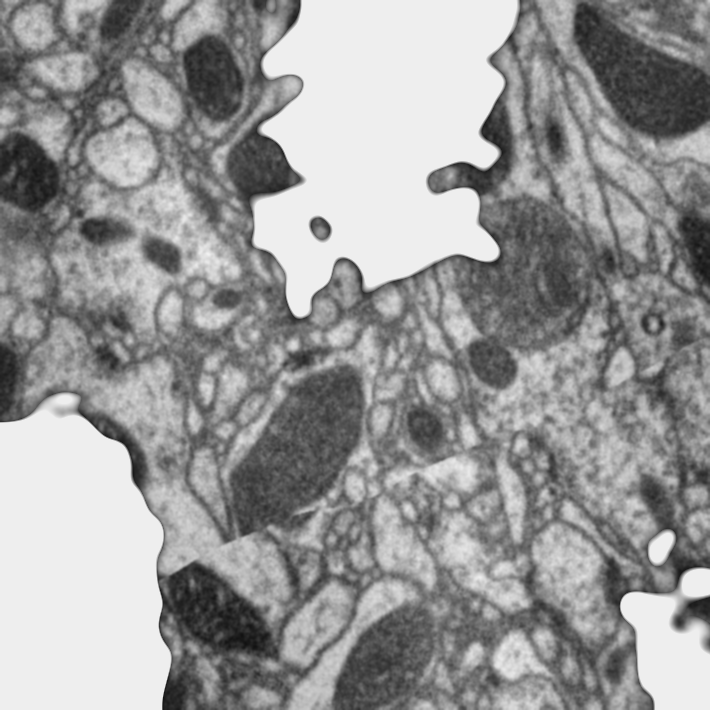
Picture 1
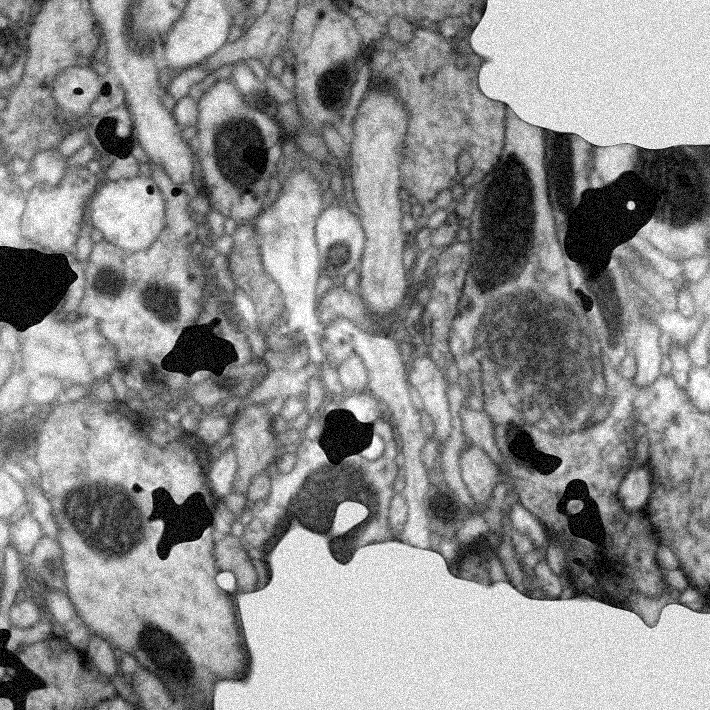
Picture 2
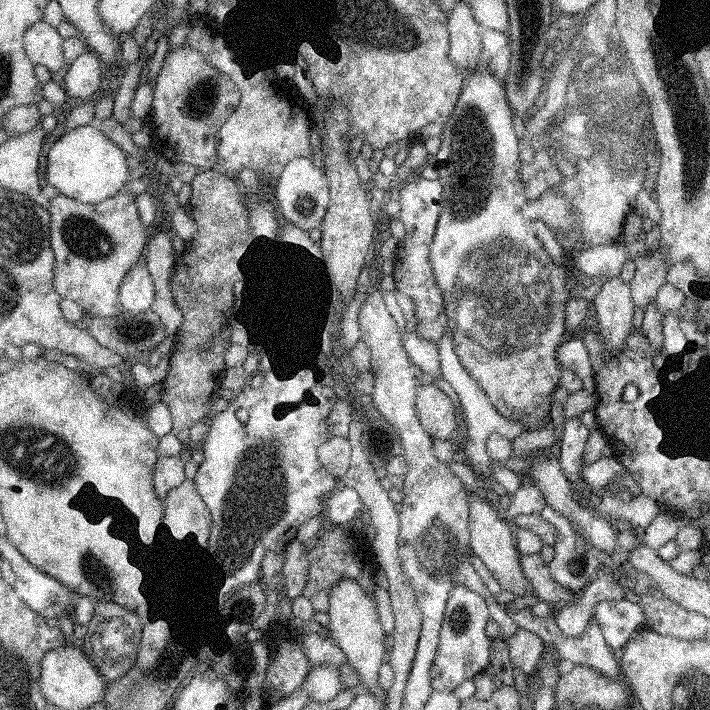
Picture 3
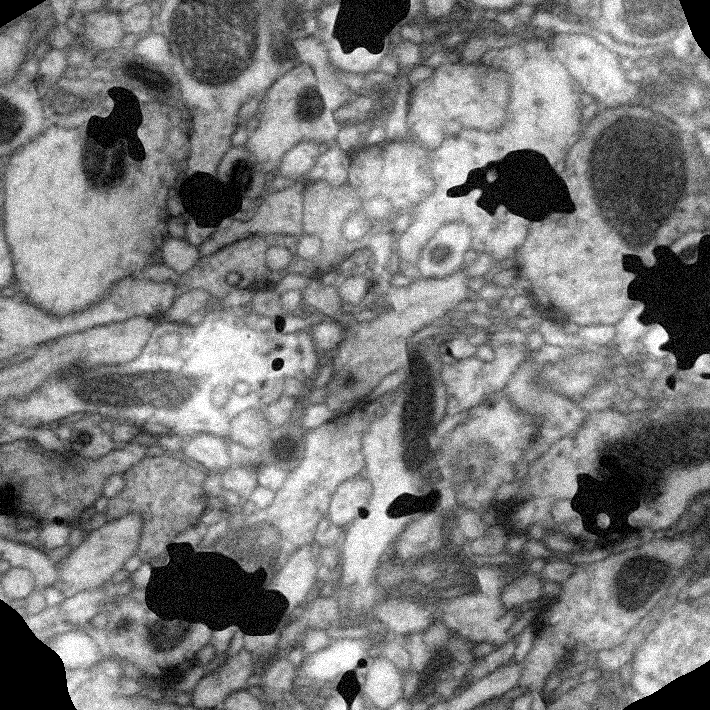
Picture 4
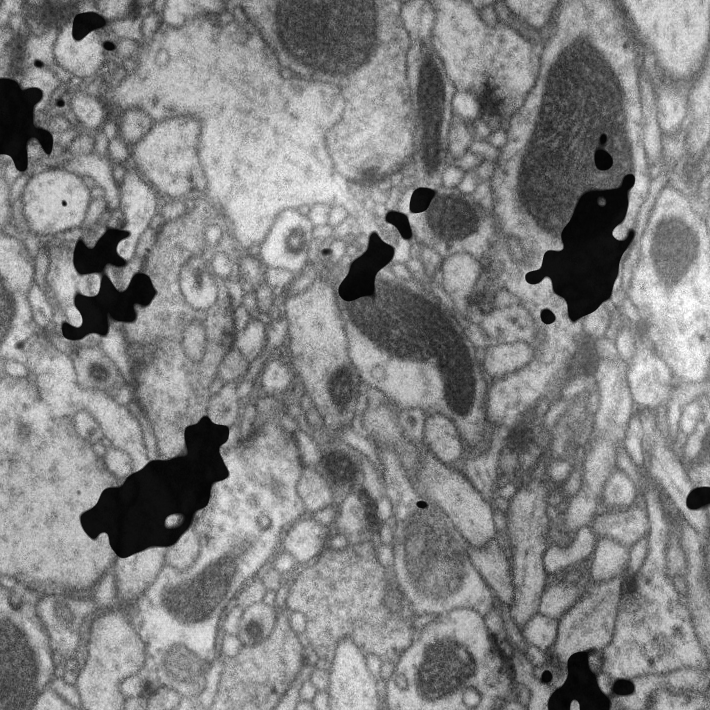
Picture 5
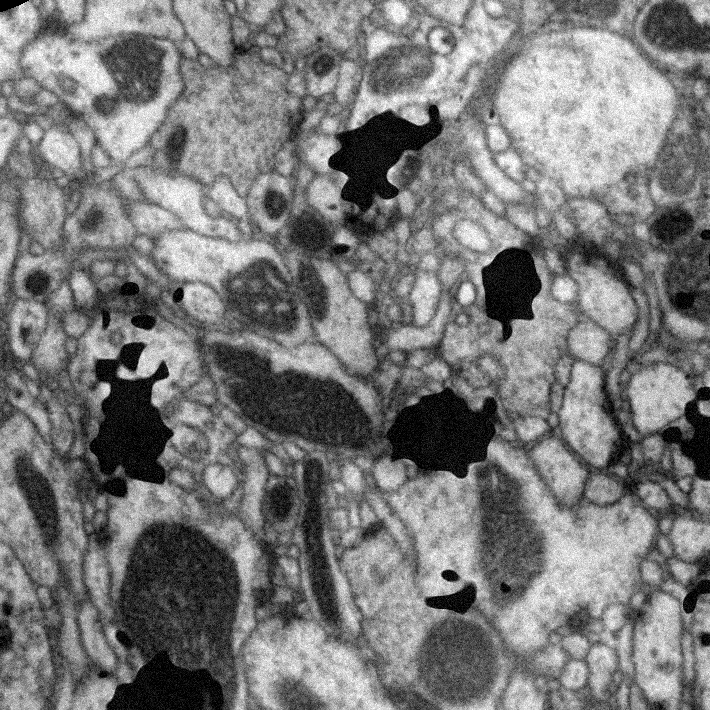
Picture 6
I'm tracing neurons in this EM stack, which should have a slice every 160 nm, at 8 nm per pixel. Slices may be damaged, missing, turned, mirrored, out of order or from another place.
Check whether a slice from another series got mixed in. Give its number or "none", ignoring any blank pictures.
none

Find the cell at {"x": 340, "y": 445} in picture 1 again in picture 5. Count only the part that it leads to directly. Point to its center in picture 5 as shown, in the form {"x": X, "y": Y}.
{"x": 243, "y": 516}

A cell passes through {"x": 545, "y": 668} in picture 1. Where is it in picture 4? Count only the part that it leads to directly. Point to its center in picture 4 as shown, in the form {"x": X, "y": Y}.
{"x": 72, "y": 650}

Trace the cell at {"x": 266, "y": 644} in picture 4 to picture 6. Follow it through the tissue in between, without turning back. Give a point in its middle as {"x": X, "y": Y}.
{"x": 149, "y": 219}

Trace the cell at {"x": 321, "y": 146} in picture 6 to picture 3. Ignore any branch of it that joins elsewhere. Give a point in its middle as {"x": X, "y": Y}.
{"x": 346, "y": 504}

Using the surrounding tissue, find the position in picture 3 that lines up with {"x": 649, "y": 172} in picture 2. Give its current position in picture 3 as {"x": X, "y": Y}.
{"x": 612, "y": 101}

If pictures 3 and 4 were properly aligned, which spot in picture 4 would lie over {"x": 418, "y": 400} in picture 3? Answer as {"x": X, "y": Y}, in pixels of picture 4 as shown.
{"x": 348, "y": 471}

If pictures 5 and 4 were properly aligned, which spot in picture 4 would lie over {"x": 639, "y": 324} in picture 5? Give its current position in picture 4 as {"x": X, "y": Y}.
{"x": 539, "y": 595}

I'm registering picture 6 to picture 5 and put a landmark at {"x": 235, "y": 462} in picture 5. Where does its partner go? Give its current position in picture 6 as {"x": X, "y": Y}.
{"x": 397, "y": 213}

